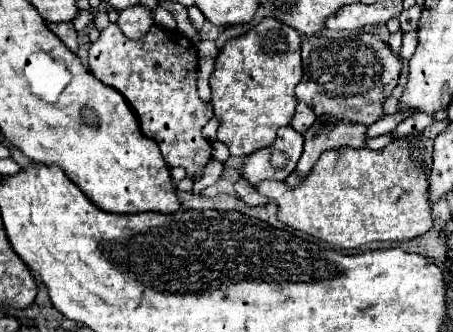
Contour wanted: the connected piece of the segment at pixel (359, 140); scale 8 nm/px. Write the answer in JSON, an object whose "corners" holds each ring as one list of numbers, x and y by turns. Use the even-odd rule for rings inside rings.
{"corners":[[319,118,307,132,305,132,305,148,297,162,297,168,287,176,285,184,289,188,299,186,299,180,307,178,311,168,317,164,319,156,327,150,339,148,361,148,365,144,365,126,363,124,349,124,349,122,335,122,331,118]]}

